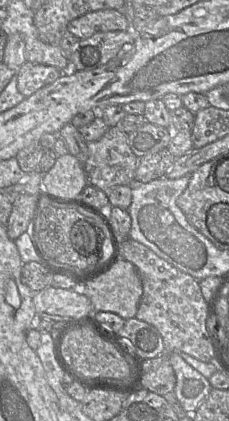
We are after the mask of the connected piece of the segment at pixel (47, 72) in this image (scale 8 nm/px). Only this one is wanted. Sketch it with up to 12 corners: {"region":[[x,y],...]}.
{"region":[[26,61],[17,88],[29,97],[62,74],[56,67]]}

